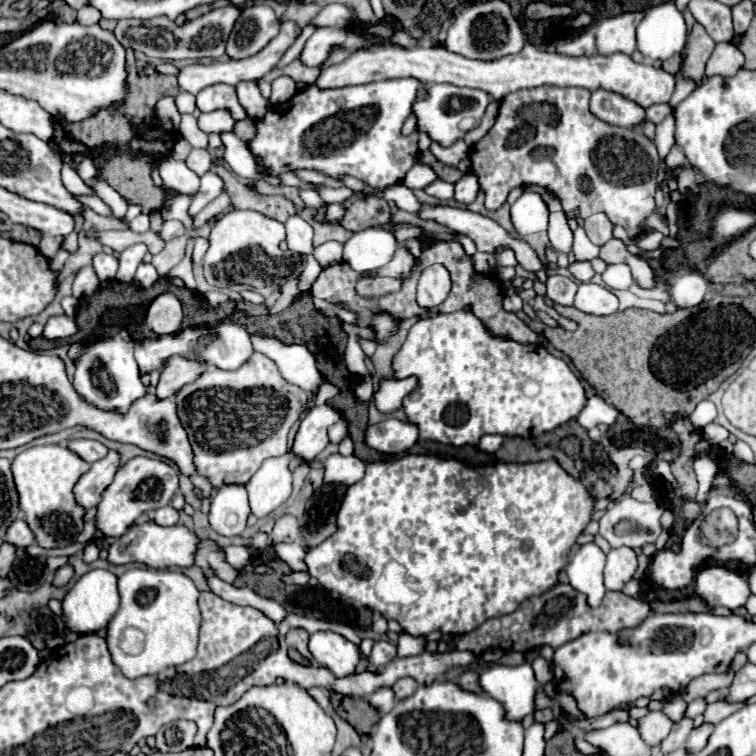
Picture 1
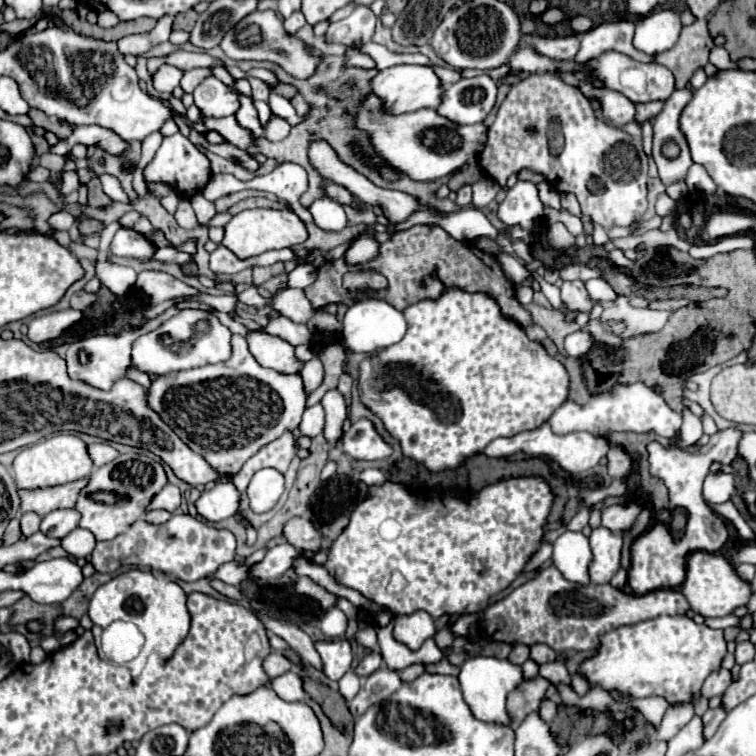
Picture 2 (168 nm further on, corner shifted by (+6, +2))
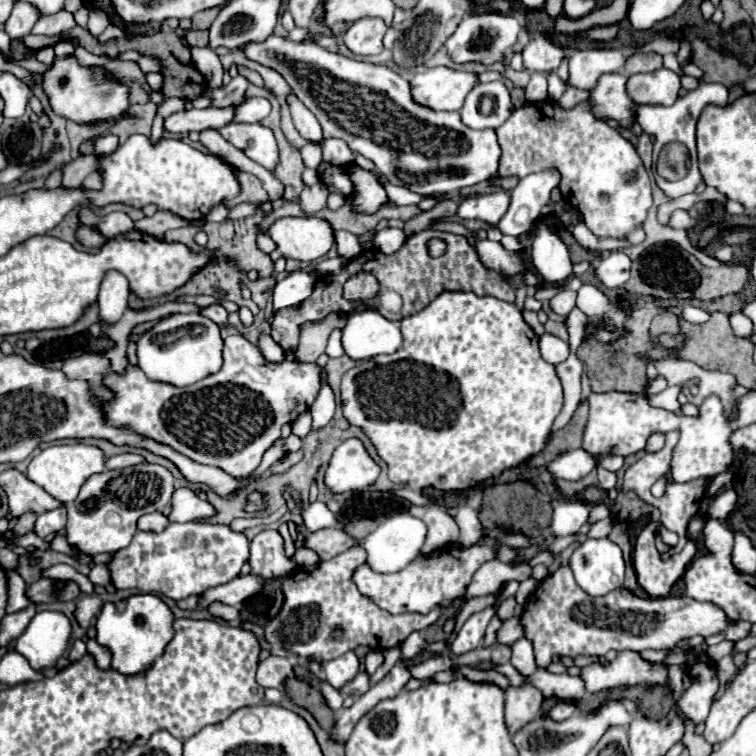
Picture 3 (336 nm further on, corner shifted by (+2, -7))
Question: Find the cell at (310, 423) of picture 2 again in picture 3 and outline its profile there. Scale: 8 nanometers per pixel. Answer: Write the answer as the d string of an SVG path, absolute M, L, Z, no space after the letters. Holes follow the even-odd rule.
M326 382L322 384L314 404L310 406L310 412L312 412L312 420L314 420L312 422L314 430L326 426L332 420L332 416L334 416L334 392Z

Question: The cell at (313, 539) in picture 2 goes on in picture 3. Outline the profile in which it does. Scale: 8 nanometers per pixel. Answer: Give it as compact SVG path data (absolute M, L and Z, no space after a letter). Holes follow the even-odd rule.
M326 528L326 530L306 534L306 546L312 548L322 560L330 560L336 554L340 554L352 546L358 546L358 544L360 544L360 540L356 540L354 536L350 536L338 528Z

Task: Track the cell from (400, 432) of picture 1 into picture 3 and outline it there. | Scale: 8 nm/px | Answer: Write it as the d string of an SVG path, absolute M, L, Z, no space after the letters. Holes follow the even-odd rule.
M358 438L344 440L332 454L324 470L324 486L332 494L358 492L374 484L380 474L376 462L368 456Z

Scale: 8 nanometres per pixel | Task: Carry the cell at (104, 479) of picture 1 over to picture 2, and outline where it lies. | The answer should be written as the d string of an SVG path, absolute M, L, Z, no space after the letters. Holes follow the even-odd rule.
M78 479L58 487L46 487L38 491L18 491L22 499L22 511L34 511L40 517L54 509L70 509L76 505L80 491L88 485L88 479Z

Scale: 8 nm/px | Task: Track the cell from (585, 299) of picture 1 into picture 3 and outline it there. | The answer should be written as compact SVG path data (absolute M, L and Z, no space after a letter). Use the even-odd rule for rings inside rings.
M568 288L550 298L550 308L558 316L568 316L574 306L576 306L576 292L572 292Z

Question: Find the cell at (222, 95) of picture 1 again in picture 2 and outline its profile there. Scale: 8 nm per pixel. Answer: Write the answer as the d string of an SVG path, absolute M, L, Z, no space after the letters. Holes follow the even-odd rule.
M210 77L196 87L194 103L206 117L228 117L238 109L238 95L216 77Z

